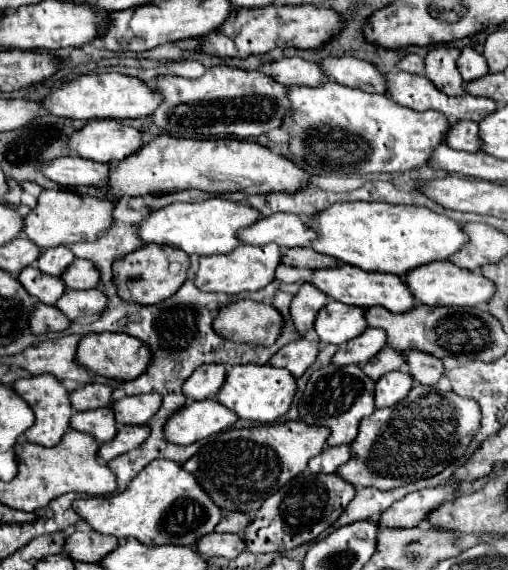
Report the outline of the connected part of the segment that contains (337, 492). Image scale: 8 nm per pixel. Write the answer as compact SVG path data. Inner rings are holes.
M307 470L297 474L291 482L287 482L263 502L255 518L245 528L243 542L247 552L287 552L301 544L313 542L321 532L335 524L335 520L341 516L353 496L355 488L337 478L337 474L309 474Z

